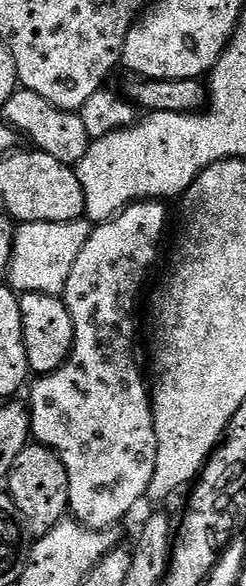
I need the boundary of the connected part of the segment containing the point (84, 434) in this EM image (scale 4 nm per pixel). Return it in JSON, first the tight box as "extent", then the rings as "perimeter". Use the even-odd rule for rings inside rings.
{"extent":[29,200,167,530],"perimeter":[[[136,200],[127,208],[124,208],[119,215],[112,220],[106,220],[103,224],[96,224],[92,227],[89,242],[85,242],[81,255],[77,258],[77,263],[73,265],[73,271],[69,274],[69,282],[61,294],[61,299],[67,305],[69,314],[73,318],[73,330],[75,331],[75,341],[71,347],[69,358],[57,370],[53,370],[47,376],[39,376],[36,384],[30,385],[31,400],[29,399],[29,411],[31,414],[31,434],[36,444],[44,444],[46,448],[52,448],[61,458],[65,470],[69,474],[69,512],[74,519],[83,524],[86,528],[96,528],[107,530],[134,506],[140,499],[146,497],[147,487],[153,478],[153,470],[157,466],[157,434],[155,433],[155,423],[151,413],[151,393],[148,381],[143,381],[143,376],[139,373],[139,364],[135,361],[135,303],[139,300],[139,295],[143,292],[143,283],[147,280],[147,275],[151,272],[151,267],[155,264],[155,259],[159,256],[159,243],[163,240],[163,231],[167,228],[167,208],[166,203],[157,200]]]}

